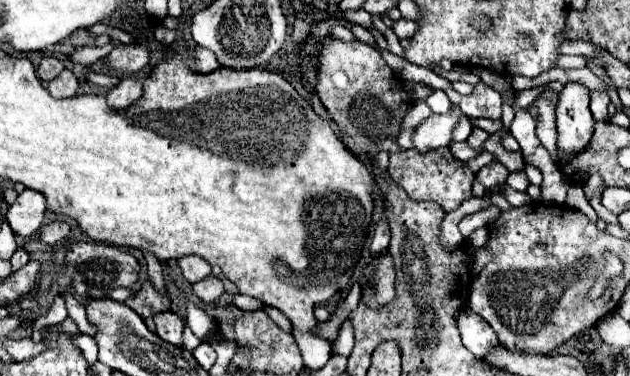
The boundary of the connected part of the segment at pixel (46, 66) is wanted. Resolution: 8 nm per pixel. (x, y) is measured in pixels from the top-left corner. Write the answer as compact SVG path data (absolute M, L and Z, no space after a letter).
M46 57L46 59L42 59L42 63L40 63L40 67L38 67L38 77L40 77L42 81L52 81L62 69L64 69L64 65L62 65L60 59L56 59L56 57Z

